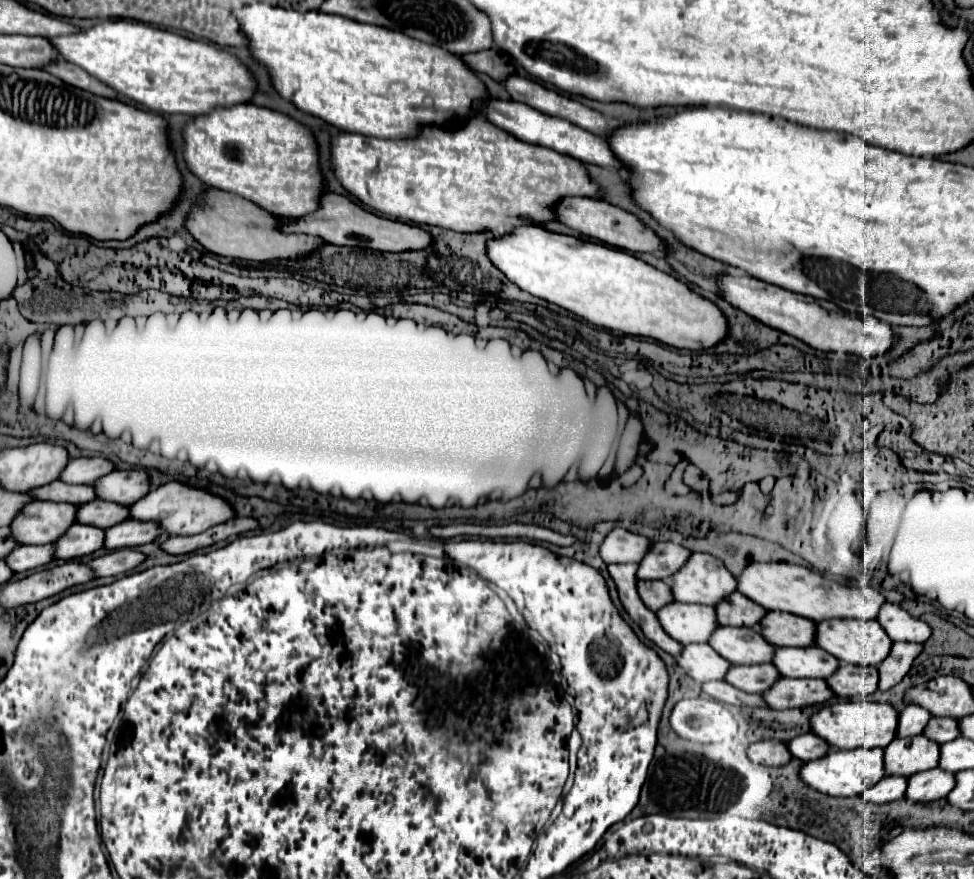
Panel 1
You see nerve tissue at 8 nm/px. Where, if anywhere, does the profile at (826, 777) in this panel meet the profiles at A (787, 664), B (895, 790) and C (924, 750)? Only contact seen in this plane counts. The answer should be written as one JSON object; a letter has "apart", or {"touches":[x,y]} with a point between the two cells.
{"A":"apart","B":{"touches":[875,784]},"C":{"touches":[883,762]}}

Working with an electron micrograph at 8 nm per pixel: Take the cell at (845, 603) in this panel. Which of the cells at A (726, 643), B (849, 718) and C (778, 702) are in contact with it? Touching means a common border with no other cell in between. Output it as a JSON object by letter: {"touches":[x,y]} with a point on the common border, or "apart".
{"A":"apart","B":"apart","C":"apart"}

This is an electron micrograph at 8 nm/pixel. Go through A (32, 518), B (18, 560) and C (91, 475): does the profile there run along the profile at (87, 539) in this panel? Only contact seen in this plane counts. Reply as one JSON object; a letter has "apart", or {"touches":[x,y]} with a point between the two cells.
{"A":{"touches":[64,532]},"B":{"touches":[54,550]},"C":"apart"}

